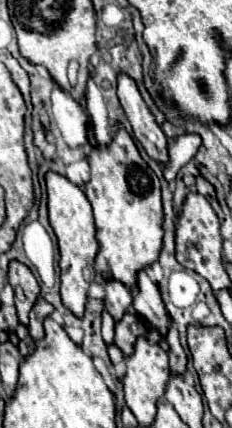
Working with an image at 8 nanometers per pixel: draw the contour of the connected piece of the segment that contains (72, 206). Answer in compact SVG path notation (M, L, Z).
M48 172L46 174L46 188L48 188L48 214L50 214L50 226L58 238L58 250L60 250L60 296L64 306L74 312L76 316L84 314L84 304L86 304L86 294L90 284L96 278L94 272L94 256L98 252L98 242L96 242L96 228L94 228L94 218L92 218L92 206L82 192L80 186L72 184L66 176Z

